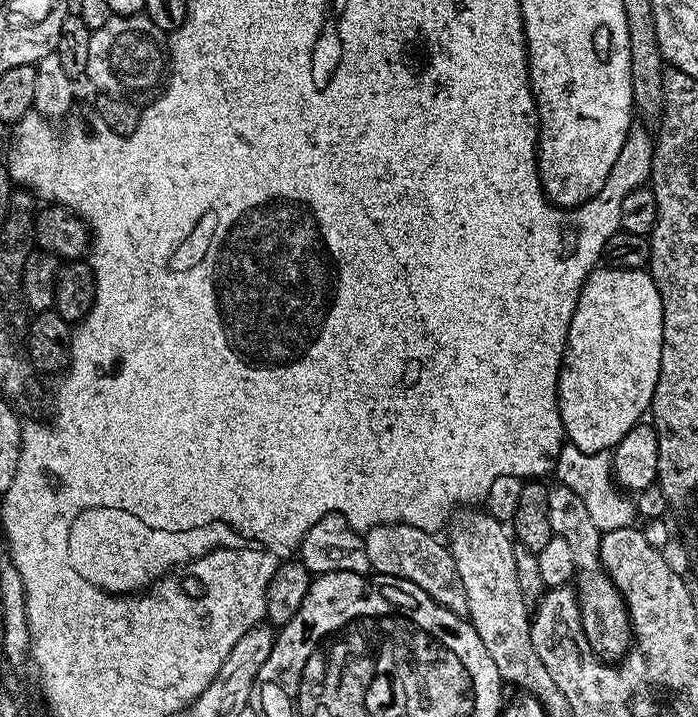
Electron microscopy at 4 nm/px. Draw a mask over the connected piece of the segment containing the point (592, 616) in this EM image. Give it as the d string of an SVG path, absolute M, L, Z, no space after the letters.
M557 483L549 487L548 497L550 498L550 526L555 535L566 540L567 545L573 551L573 562L575 564L574 591L576 599L580 601L580 621L582 630L586 634L586 642L592 648L592 655L605 662L619 662L628 655L628 649L632 647L632 621L628 619L628 605L624 597L620 595L620 589L608 579L607 571L600 563L600 537L602 533L590 520L589 511L585 503L578 498L564 484Z

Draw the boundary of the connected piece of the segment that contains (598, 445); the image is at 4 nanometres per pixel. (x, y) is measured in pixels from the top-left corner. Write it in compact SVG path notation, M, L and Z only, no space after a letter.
M600 266L588 275L570 322L556 387L555 401L560 408L567 443L584 452L607 452L615 449L629 430L645 419L652 406L654 386L658 386L663 325L662 298L647 271Z

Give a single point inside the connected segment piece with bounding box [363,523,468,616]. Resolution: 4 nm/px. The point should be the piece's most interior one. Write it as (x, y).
(401, 550)

